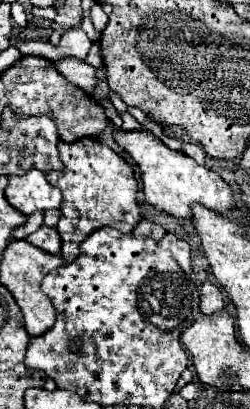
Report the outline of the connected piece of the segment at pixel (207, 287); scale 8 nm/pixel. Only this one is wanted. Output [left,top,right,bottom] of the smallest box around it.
[200,282,224,314]

